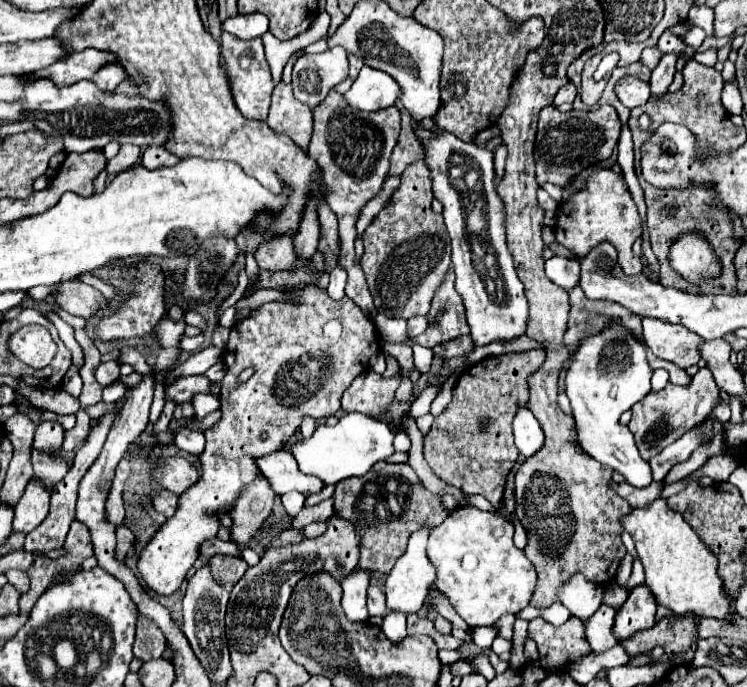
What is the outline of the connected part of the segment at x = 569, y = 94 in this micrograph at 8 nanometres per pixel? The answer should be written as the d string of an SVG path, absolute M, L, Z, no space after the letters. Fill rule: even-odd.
M569 82L567 86L563 86L559 92L557 92L557 96L555 96L555 106L559 106L559 104L565 104L565 102L573 102L575 100L575 96L577 96L577 88Z

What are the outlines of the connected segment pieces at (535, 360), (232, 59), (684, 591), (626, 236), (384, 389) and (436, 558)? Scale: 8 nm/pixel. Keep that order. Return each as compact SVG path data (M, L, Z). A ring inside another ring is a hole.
M543 350L489 356L459 376L451 404L435 418L425 436L423 454L439 480L467 494L483 494L495 508L501 506L505 476L519 456L511 422L517 406L529 400L525 378L541 366L543 358ZM479 426L485 426L485 430L479 430Z
M223 34L221 56L223 56L225 68L227 68L227 74L229 74L233 98L235 98L241 114L245 114L245 118L265 120L267 112L269 112L269 104L271 104L273 82L271 82L271 70L269 70L267 58L265 58L265 48L263 48L261 38L241 40L233 34Z
M651 502L647 508L633 508L621 526L633 536L637 554L645 566L645 584L655 594L657 602L675 614L699 614L727 618L731 598L725 596L721 578L717 576L717 558L687 526L681 514L671 510L667 502Z
M597 168L587 180L585 186L571 194L571 198L557 208L557 222L555 222L555 238L561 246L573 250L577 256L585 256L593 246L599 242L611 242L619 258L625 274L641 274L643 262L631 252L633 242L641 236L641 218L637 214L637 206L633 196L625 184L625 180L613 172L611 168Z
M373 370L359 374L343 394L343 412L363 412L373 418L385 418L401 384L399 376L381 376Z
M457 506L429 536L427 556L437 566L437 590L443 592L461 618L471 626L493 626L505 614L525 608L535 590L535 568L513 544L513 520L501 512Z

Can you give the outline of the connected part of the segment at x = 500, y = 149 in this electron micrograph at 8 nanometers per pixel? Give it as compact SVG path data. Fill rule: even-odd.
M505 144L497 146L497 148L493 150L493 156L495 156L495 174L497 174L497 178L503 178L505 158L507 158L507 148L505 148Z

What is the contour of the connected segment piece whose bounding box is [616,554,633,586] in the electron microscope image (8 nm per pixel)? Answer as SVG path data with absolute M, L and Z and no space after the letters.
M626 554L617 569L616 575L620 575L621 586L624 586L630 578L633 566L633 558Z

